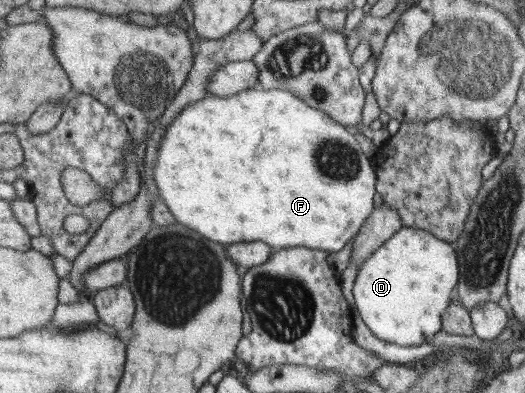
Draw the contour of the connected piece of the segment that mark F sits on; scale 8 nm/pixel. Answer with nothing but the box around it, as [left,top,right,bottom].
[154,87,375,252]

